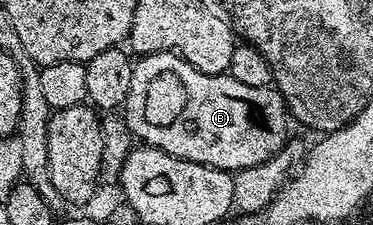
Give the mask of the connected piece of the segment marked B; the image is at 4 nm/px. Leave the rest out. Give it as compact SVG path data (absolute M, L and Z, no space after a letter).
M147 53L134 60L123 118L138 142L226 171L271 160L291 137L289 110L276 88L247 87L225 73L204 73L175 53Z

